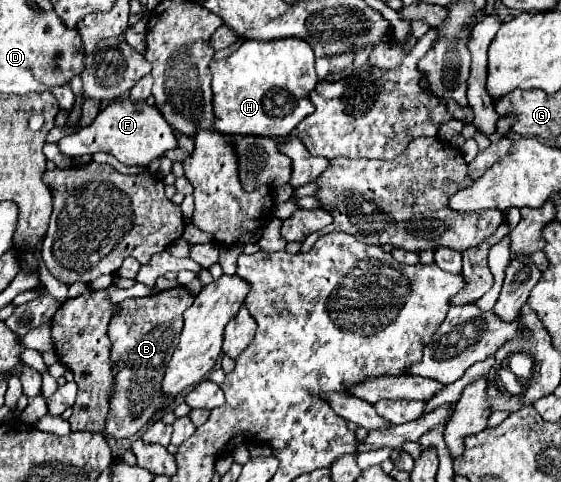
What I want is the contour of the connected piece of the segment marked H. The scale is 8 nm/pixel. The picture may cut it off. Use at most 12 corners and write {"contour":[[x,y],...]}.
{"contour":[[307,41],[211,61],[215,131],[279,139],[315,111]]}

